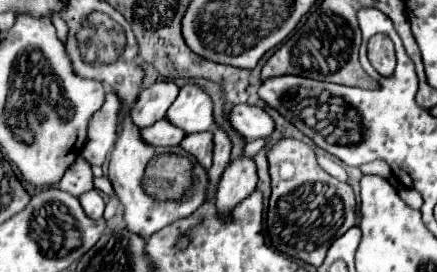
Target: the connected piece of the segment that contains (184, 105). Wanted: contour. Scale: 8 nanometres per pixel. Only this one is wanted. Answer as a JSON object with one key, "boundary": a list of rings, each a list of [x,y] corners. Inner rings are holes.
{"boundary":[[[187,84],[181,88],[165,118],[185,134],[205,132],[213,126],[213,102],[199,86]]]}

